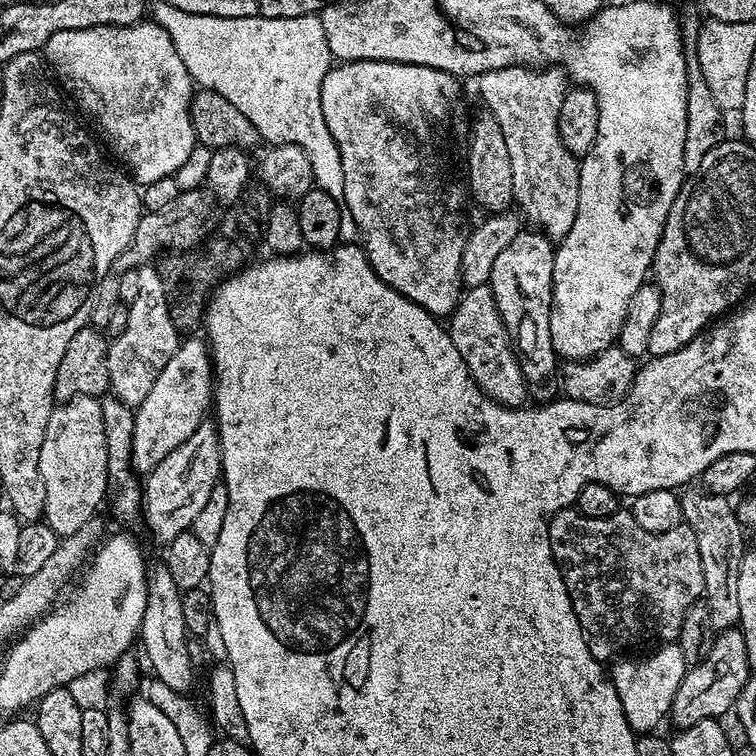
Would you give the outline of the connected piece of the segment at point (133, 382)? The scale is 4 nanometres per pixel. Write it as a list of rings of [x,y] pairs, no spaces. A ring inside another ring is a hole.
[[[145,266],[138,271],[138,295],[134,302],[128,305],[128,317],[126,318],[126,330],[122,334],[111,337],[108,345],[108,386],[111,395],[117,396],[123,404],[135,406],[150,394],[158,374],[162,374],[162,366],[170,362],[174,350],[182,343],[181,333],[177,332],[174,322],[170,322],[170,310],[168,309],[168,291],[160,277],[160,269],[156,266]]]

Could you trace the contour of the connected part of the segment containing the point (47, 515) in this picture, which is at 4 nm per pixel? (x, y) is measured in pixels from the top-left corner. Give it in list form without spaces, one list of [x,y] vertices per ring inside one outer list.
[[[75,396],[73,400],[55,405],[50,414],[50,422],[46,422],[46,430],[42,438],[42,450],[38,454],[38,470],[42,478],[42,486],[46,486],[46,502],[44,503],[43,523],[50,526],[57,536],[69,536],[79,530],[85,522],[90,522],[97,515],[96,507],[105,503],[109,495],[108,463],[106,462],[106,434],[102,422],[102,406],[94,396]]]

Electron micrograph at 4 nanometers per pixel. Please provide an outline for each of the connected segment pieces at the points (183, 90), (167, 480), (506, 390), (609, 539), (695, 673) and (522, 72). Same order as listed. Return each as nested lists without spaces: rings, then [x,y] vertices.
[[[141,22],[134,26],[62,30],[44,44],[42,56],[54,76],[56,71],[55,79],[65,89],[68,87],[74,95],[80,96],[82,103],[92,107],[93,114],[100,119],[101,130],[108,135],[113,150],[124,159],[123,167],[137,185],[149,186],[175,177],[192,148],[197,146],[191,114],[194,81],[186,70],[186,62],[178,58],[178,50],[174,50],[170,34],[166,34],[160,24]]]
[[[205,422],[200,425],[178,450],[170,450],[154,470],[147,473],[142,484],[142,516],[148,519],[148,528],[161,545],[168,545],[171,540],[178,538],[191,529],[192,523],[202,514],[202,506],[210,498],[210,494],[222,480],[220,470],[220,437],[215,427]]]
[[[487,284],[461,291],[460,300],[446,327],[458,354],[462,354],[462,362],[466,362],[466,370],[470,370],[474,382],[491,400],[508,408],[523,408],[529,403],[530,385],[522,374],[516,349],[512,347],[512,339],[502,322],[502,314],[498,314],[492,289]]]
[[[571,507],[563,508],[561,512],[554,514],[554,518],[548,524],[548,537],[552,556],[560,568],[560,577],[566,582],[566,590],[570,594],[570,602],[574,606],[574,614],[578,618],[578,626],[582,626],[586,646],[590,646],[590,654],[595,660],[611,661],[617,655],[615,652],[623,644],[640,644],[643,640],[675,641],[680,634],[682,618],[686,618],[686,610],[690,610],[690,606],[697,603],[704,595],[704,575],[702,574],[702,558],[698,554],[698,538],[694,538],[694,530],[690,530],[688,525],[683,522],[674,530],[666,530],[662,534],[650,534],[650,530],[642,530],[642,526],[638,526],[638,522],[634,522],[631,511],[618,510],[613,516],[590,518],[586,514],[577,512],[575,507]]]
[[[739,627],[723,629],[717,635],[716,641],[710,646],[710,654],[702,662],[691,665],[684,673],[682,682],[678,686],[678,694],[672,699],[670,720],[676,723],[677,729],[689,728],[703,720],[720,720],[731,713],[736,707],[736,699],[742,694],[750,675],[748,659],[746,658],[746,638],[742,638]]]
[[[556,66],[491,68],[479,80],[483,107],[494,114],[498,127],[502,129],[502,138],[506,138],[506,150],[510,150],[510,170],[514,177],[512,198],[515,207],[527,223],[528,220],[532,223],[529,225],[535,231],[558,242],[566,234],[570,234],[570,226],[574,226],[574,214],[578,214],[580,185],[580,160],[572,156],[566,146],[562,146],[562,138],[558,134],[558,110],[562,110],[562,98],[566,91],[565,73]]]

